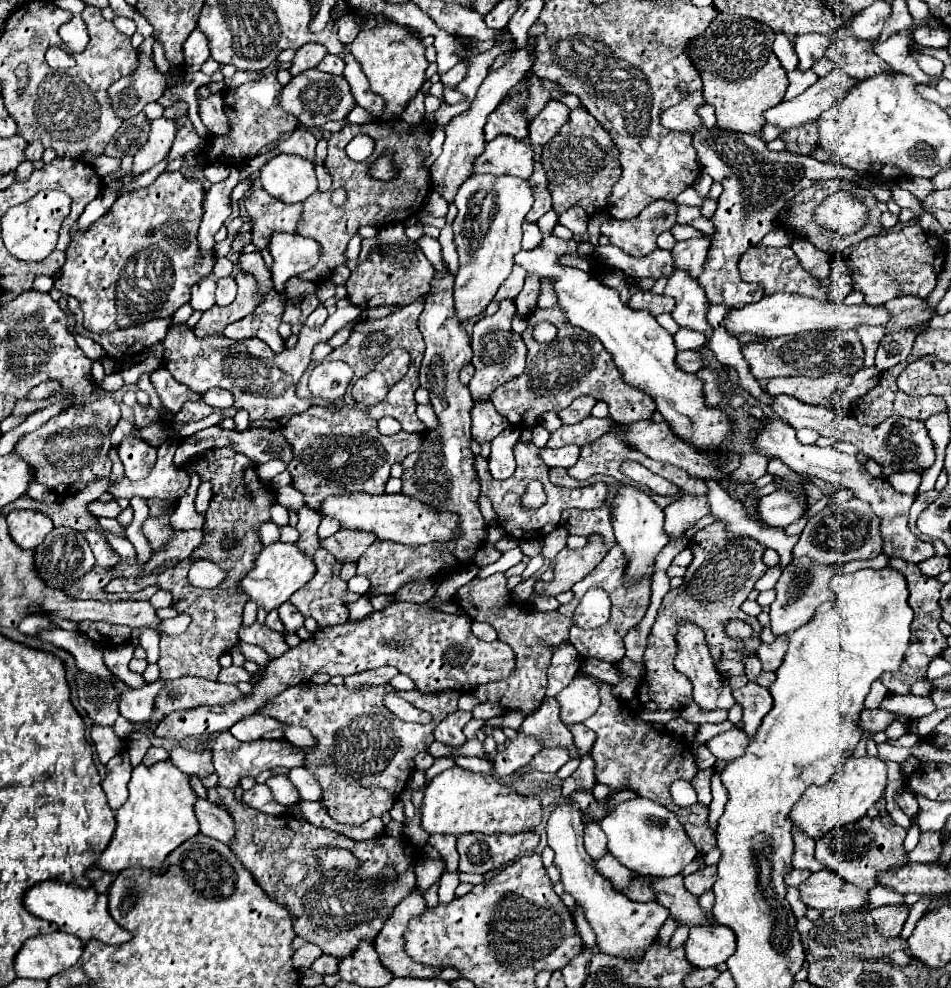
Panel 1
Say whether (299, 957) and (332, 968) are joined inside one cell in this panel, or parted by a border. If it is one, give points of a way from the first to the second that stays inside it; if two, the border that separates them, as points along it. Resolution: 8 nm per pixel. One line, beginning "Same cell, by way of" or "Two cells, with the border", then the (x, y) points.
Two cells, with the border (311, 970), (312, 964), (323, 953)

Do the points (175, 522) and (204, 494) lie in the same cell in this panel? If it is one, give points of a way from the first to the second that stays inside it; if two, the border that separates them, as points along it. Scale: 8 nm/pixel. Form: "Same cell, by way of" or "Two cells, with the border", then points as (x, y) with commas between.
Two cells, with the border (202, 483), (198, 489), (197, 496), (195, 498), (195, 509), (199, 515), (205, 516)

